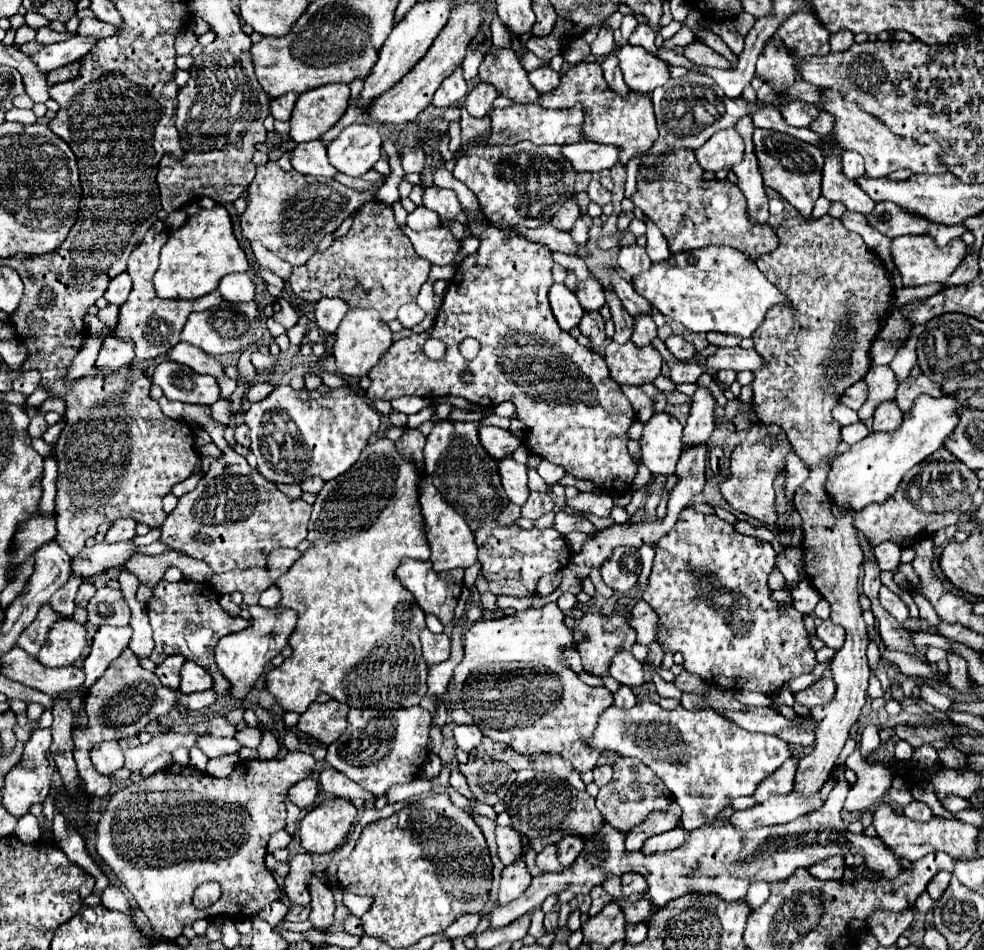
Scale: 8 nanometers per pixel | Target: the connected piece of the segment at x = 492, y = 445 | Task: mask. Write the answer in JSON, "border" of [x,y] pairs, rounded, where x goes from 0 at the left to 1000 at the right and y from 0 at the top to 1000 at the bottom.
{"border":[[[491,448],[491,451],[487,451],[487,463],[489,463],[491,472],[503,484],[511,484],[511,482],[519,480],[529,469],[529,463],[525,459],[521,459],[519,453],[505,451],[505,448]]]}

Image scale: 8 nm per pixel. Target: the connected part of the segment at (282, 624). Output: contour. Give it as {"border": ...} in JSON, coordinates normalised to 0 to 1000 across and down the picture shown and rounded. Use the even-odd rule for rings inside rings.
{"border":[[[261,636],[253,640],[253,646],[253,661],[227,669],[218,682],[218,697],[227,712],[235,718],[235,733],[239,735],[249,735],[249,731],[267,709],[269,699],[284,691],[286,684],[294,678],[294,669],[302,657],[302,644],[296,644],[296,640],[269,640]]]}

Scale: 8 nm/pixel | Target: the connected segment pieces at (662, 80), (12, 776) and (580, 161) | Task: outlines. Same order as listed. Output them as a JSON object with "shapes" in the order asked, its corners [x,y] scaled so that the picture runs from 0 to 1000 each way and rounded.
{"shapes":[[[[635,46],[627,55],[627,61],[637,91],[645,97],[662,99],[668,91],[678,88],[682,82],[682,67],[662,55],[655,55],[655,51]]],[[[36,766],[32,771],[29,781],[25,783],[21,800],[7,813],[5,827],[1,829],[1,834],[3,834],[3,848],[13,859],[23,859],[32,846],[44,844],[46,838],[50,836],[52,817],[56,813],[56,804],[54,804],[54,796],[52,796],[50,787],[52,787],[52,768],[50,766]]],[[[599,147],[572,154],[570,160],[580,168],[582,177],[586,181],[603,183],[603,181],[611,181],[615,177],[623,177],[625,173],[629,173],[627,154],[615,154],[615,152],[607,152],[607,149],[599,149]]]]}

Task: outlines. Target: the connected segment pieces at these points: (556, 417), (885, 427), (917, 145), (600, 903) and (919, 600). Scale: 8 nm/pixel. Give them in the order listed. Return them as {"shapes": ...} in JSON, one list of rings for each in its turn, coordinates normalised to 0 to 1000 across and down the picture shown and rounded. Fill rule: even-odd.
{"shapes":[[[[495,240],[487,248],[489,257],[485,265],[477,267],[468,282],[456,297],[450,312],[450,322],[444,328],[442,343],[434,349],[438,356],[446,356],[454,362],[454,375],[446,381],[432,377],[430,360],[434,352],[420,352],[403,358],[391,375],[375,392],[379,400],[373,417],[399,421],[405,417],[428,417],[428,419],[448,419],[448,417],[468,417],[479,425],[501,429],[505,423],[519,421],[525,429],[523,438],[536,446],[534,469],[540,478],[546,478],[562,488],[572,491],[578,499],[590,505],[601,505],[611,518],[619,522],[631,522],[639,516],[645,505],[647,491],[637,476],[639,451],[645,444],[645,432],[631,413],[629,404],[621,400],[615,379],[601,366],[590,364],[582,354],[566,345],[566,337],[558,324],[556,307],[562,301],[560,293],[560,263],[552,257],[536,255],[523,248],[519,242]],[[471,356],[485,356],[489,368],[481,381],[471,381],[464,364]],[[477,392],[479,402],[473,404],[468,396]]],[[[910,421],[895,423],[887,434],[887,453],[889,455],[905,455],[912,453],[918,444],[918,434],[912,429]]],[[[836,95],[836,107],[830,114],[840,116],[849,122],[849,133],[845,139],[849,141],[851,152],[857,158],[869,158],[879,166],[879,179],[881,179],[879,185],[883,185],[883,187],[903,185],[905,181],[918,179],[918,177],[926,179],[928,183],[960,183],[960,181],[964,181],[964,177],[960,177],[960,173],[956,171],[956,164],[952,162],[952,158],[944,156],[942,152],[938,152],[934,147],[912,143],[899,131],[895,131],[895,126],[883,122],[869,107],[857,107],[857,101],[847,95]]],[[[607,933],[607,935],[603,935],[603,939],[601,939],[601,947],[603,947],[603,952],[601,952],[599,964],[603,964],[603,962],[611,960],[611,956],[613,956],[617,949],[621,949],[623,945],[621,945],[621,943],[611,935],[611,933]]],[[[928,625],[928,632],[930,632],[930,636],[934,638],[934,644],[936,644],[936,651],[938,653],[942,653],[944,655],[944,659],[952,659],[956,653],[954,653],[954,648],[950,646],[950,642],[948,642],[948,638],[944,636],[944,632],[942,629],[938,629],[938,627],[934,627],[934,625]]]]}

